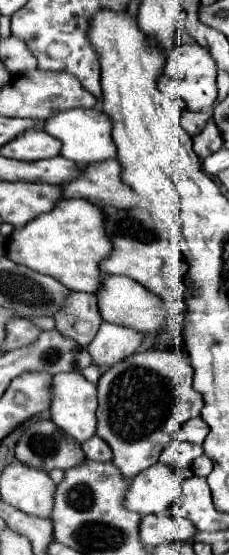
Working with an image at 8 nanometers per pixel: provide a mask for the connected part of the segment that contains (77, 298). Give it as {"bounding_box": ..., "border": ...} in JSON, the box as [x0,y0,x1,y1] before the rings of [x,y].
{"bounding_box":[54,292,104,348],"border":[[[72,292],[60,312],[54,314],[54,320],[56,330],[86,348],[96,336],[100,324],[104,322],[98,310],[98,296],[86,292]]]}

